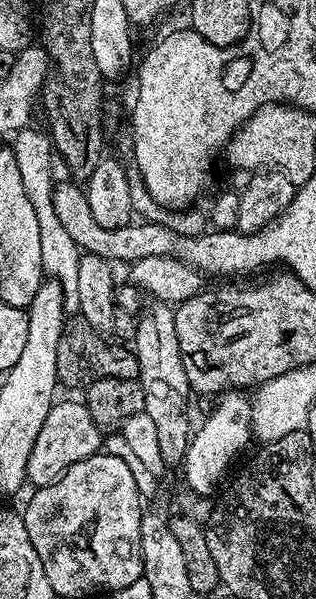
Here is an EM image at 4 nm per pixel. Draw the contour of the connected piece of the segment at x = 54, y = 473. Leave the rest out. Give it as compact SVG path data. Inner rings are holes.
M79 400L56 401L49 416L45 416L45 424L41 424L41 432L33 440L33 452L27 454L26 481L32 482L35 488L53 484L65 471L73 468L73 464L100 453L99 437L101 431L97 424L93 424L93 416L89 416L87 405Z

